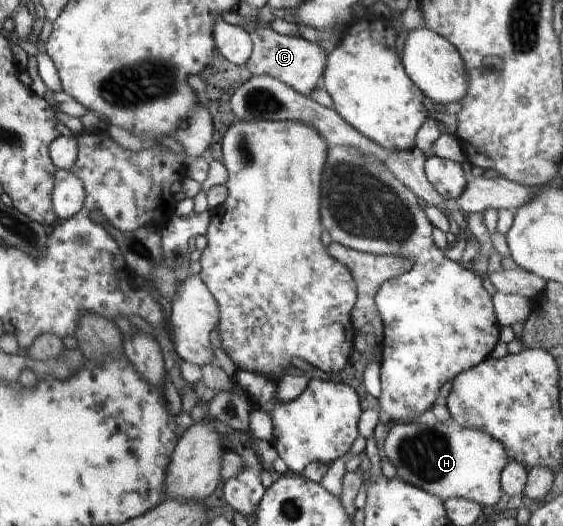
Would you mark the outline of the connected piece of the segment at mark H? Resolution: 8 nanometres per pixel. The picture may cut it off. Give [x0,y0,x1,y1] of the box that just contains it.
[384,419,508,508]

